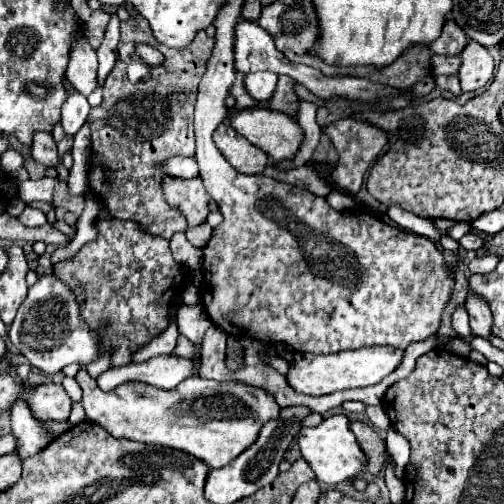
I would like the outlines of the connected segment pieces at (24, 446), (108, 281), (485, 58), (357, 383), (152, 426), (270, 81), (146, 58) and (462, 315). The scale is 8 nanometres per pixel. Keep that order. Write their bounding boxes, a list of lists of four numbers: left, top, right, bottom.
[[10,401,54,459],[54,219,182,367],[458,41,494,91],[288,345,404,395],[75,370,282,469],[244,73,278,101],[136,43,164,67],[452,307,472,335]]

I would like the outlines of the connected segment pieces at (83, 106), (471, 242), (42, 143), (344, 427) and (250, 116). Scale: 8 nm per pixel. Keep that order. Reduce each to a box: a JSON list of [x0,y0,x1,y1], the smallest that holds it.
[[62,91,90,137],[460,233,484,251],[32,133,60,167],[298,413,368,485],[230,107,304,163]]

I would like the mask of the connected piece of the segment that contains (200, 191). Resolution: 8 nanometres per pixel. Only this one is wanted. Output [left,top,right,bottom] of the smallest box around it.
[162,175,210,227]

